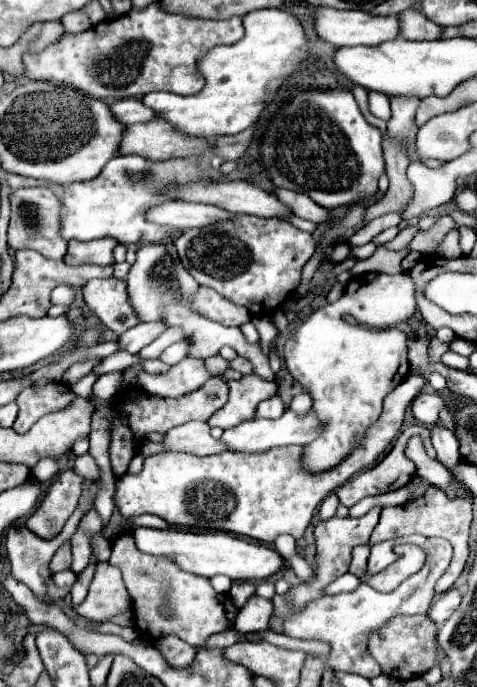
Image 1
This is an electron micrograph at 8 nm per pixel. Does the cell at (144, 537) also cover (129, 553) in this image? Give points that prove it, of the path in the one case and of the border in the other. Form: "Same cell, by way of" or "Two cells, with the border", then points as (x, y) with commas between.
Two cells, with the border (132, 529), (134, 531), (135, 544), (141, 552), (155, 556), (168, 556), (185, 572), (206, 576), (210, 579)

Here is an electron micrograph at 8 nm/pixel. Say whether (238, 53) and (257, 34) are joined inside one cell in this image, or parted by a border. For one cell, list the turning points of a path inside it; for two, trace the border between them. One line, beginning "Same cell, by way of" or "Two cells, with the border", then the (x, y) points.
Same cell, by way of (248, 46)

